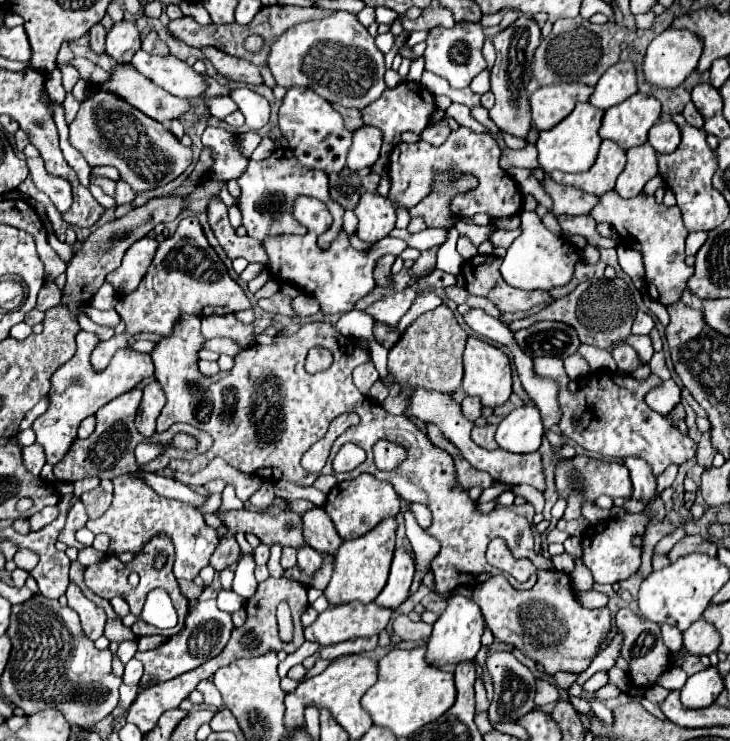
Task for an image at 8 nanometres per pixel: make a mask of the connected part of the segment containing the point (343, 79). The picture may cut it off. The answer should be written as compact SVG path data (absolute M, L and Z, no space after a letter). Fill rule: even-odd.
M335 12L285 30L271 44L267 68L275 78L281 78L283 88L305 86L327 102L337 102L345 108L361 110L365 104L377 100L385 90L383 54L377 50L367 28L349 12Z

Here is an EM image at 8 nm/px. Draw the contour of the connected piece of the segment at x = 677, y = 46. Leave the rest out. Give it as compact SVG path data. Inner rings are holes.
M671 26L665 28L659 36L655 36L655 40L649 44L647 54L645 54L643 72L645 72L647 82L661 88L677 88L697 68L701 50L703 50L703 42L691 30L671 28Z

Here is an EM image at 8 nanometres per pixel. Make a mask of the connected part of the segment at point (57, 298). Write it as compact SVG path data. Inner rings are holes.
M45 282L45 286L41 288L39 292L39 298L37 298L37 310L49 310L53 306L57 306L61 302L61 292L59 288L53 284L53 282Z

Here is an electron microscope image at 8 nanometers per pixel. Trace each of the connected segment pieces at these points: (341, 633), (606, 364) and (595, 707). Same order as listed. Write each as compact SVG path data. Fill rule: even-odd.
M347 602L331 606L305 628L305 640L321 646L345 642L357 636L373 636L385 630L393 610L377 606L375 602Z
M581 346L579 348L579 354L589 362L591 366L591 372L597 372L597 370L611 370L615 372L617 370L617 364L615 360L609 356L609 350L599 350L599 348L593 348L593 346Z
M589 698L589 704L591 704L591 710L595 712L595 716L601 718L605 724L611 724L611 722L613 722L613 714L611 714L611 710L609 710L601 700L597 700L597 698Z

